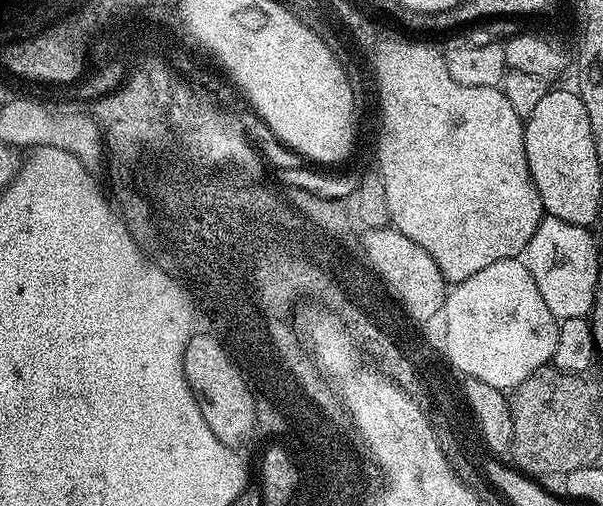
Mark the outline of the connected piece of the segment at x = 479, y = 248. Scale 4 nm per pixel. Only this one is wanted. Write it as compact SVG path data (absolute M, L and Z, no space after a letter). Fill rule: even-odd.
M393 43L382 46L378 67L382 92L385 96L386 123L380 127L382 137L378 140L377 171L383 178L384 192L388 198L390 224L397 228L400 234L412 238L416 246L428 250L436 266L440 266L442 277L451 285L472 278L472 274L484 270L484 266L492 266L492 262L521 257L522 252L528 246L528 238L536 234L536 226L542 220L544 209L540 202L540 194L536 190L536 182L532 182L532 174L528 170L528 158L524 154L523 117L518 116L516 110L512 110L512 105L508 103L508 98L503 94L501 87L460 86L460 82L456 82L456 78L448 74L445 55L436 56L428 50L399 48Z

